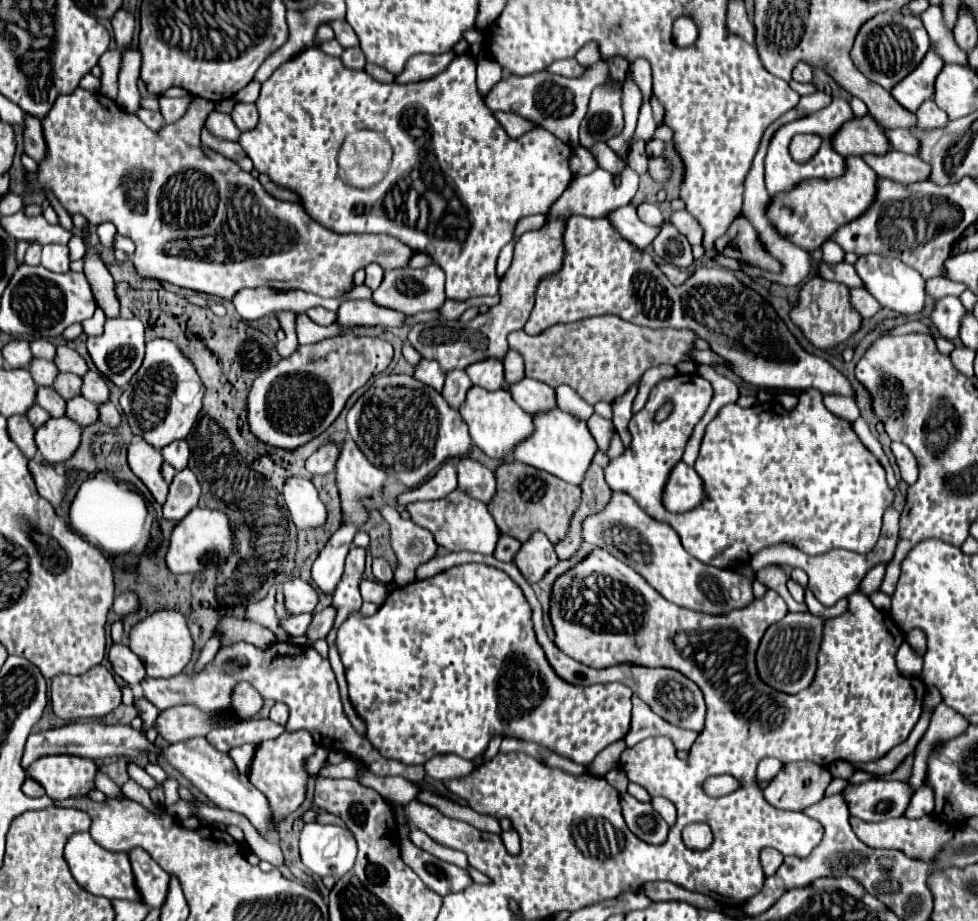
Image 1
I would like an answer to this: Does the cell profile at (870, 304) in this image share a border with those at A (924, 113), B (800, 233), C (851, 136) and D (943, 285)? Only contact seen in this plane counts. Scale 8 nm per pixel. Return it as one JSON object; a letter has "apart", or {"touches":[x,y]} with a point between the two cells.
{"A":"apart","B":"apart","C":"apart","D":"apart"}

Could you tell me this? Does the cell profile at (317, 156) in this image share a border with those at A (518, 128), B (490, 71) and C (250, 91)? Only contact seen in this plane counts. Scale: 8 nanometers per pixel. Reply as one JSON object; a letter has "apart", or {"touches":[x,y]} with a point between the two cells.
{"A":{"touches":[505,129]},"B":{"touches":[475,80]},"C":{"touches":[259,93]}}

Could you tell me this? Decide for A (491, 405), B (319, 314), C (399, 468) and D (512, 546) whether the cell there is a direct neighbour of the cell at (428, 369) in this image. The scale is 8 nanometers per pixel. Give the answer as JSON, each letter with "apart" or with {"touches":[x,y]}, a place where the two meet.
{"A":"apart","B":"apart","C":{"touches":[424,382]},"D":"apart"}

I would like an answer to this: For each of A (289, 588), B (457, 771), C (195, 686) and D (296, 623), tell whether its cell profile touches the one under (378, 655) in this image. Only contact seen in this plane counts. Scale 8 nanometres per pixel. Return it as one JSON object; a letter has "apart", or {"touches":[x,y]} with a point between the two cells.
{"A":"apart","B":{"touches":[452,754]},"C":{"touches":[389,758]},"D":"apart"}

